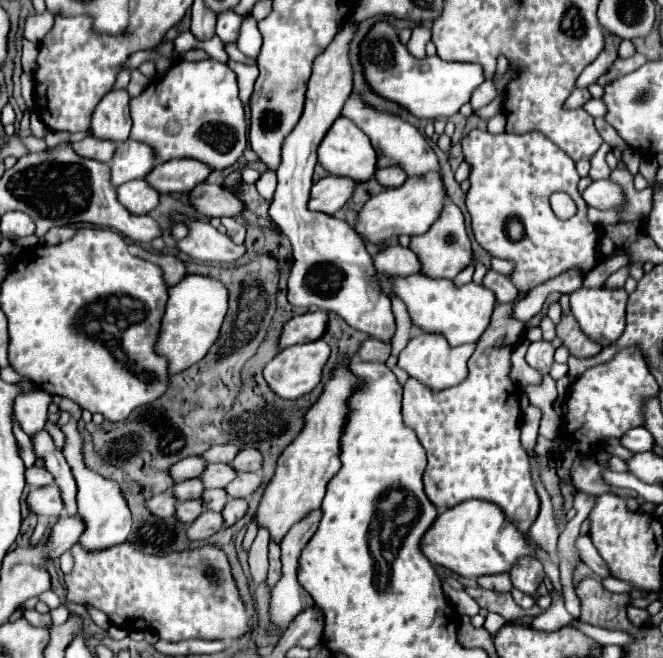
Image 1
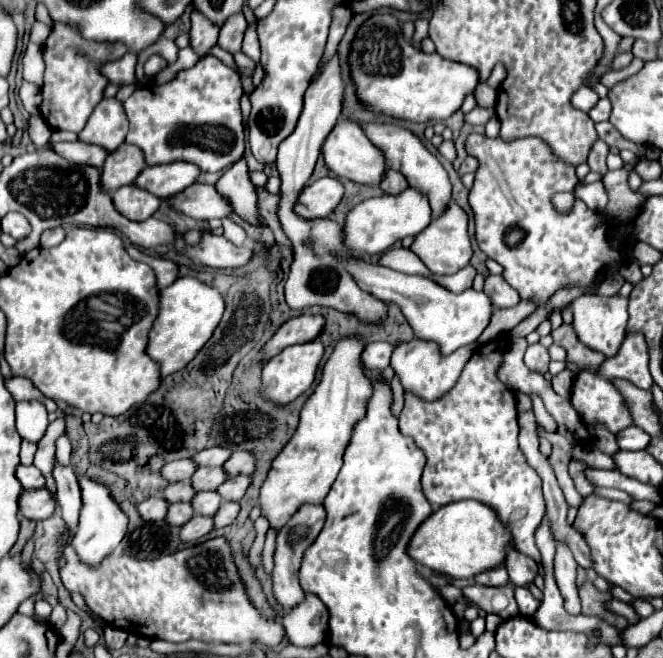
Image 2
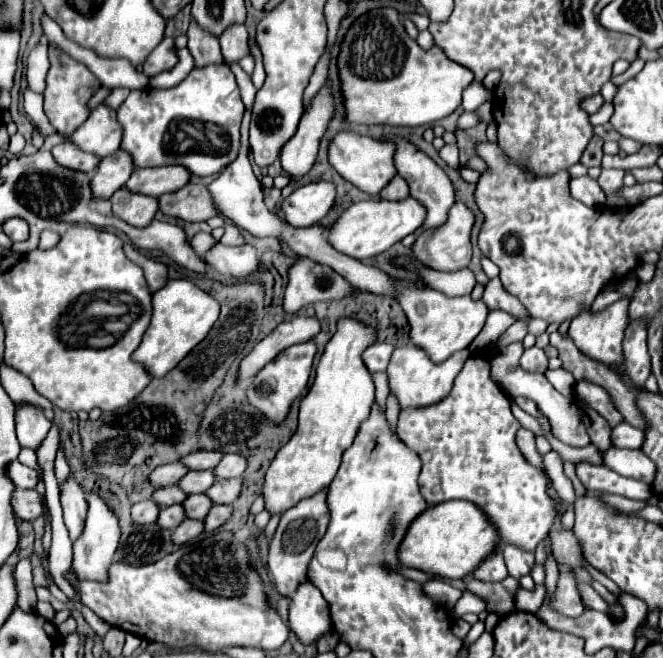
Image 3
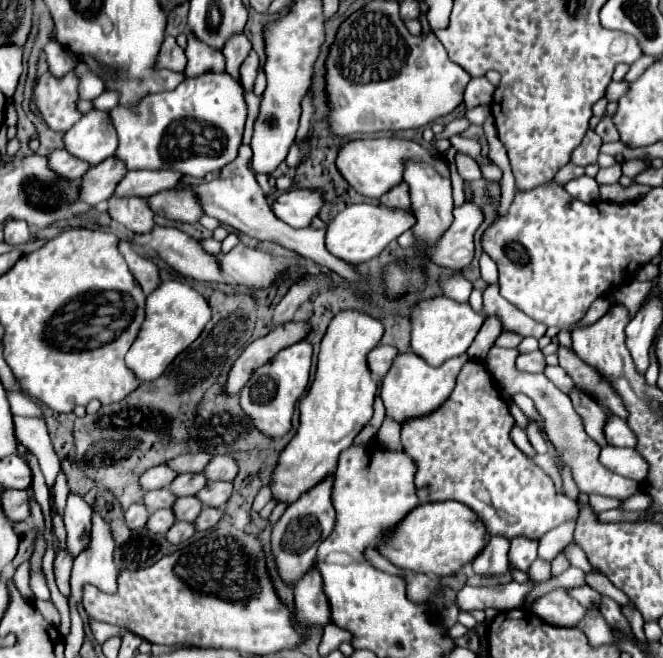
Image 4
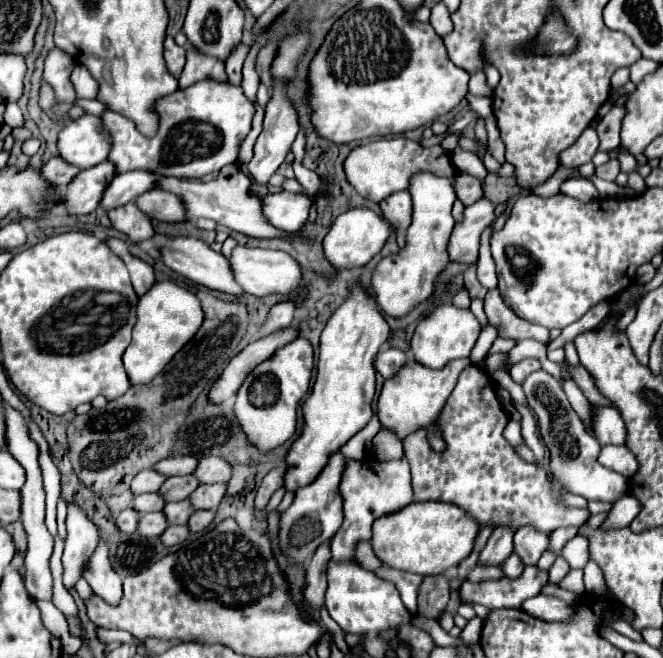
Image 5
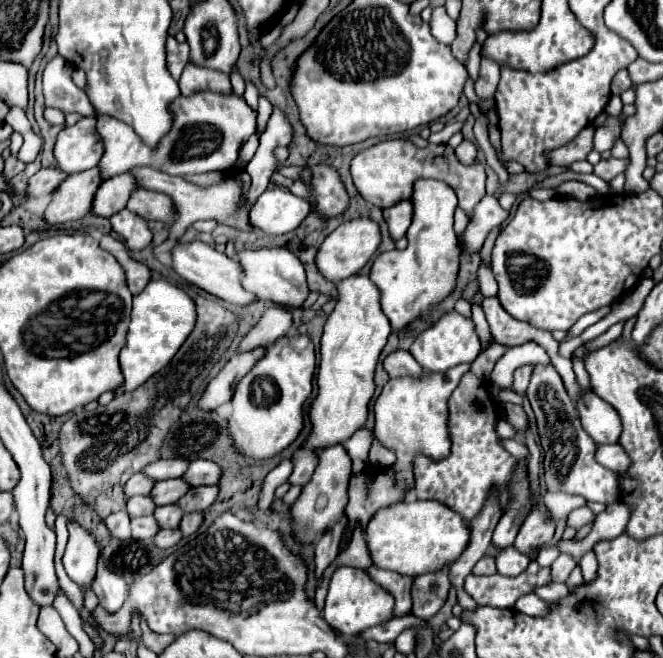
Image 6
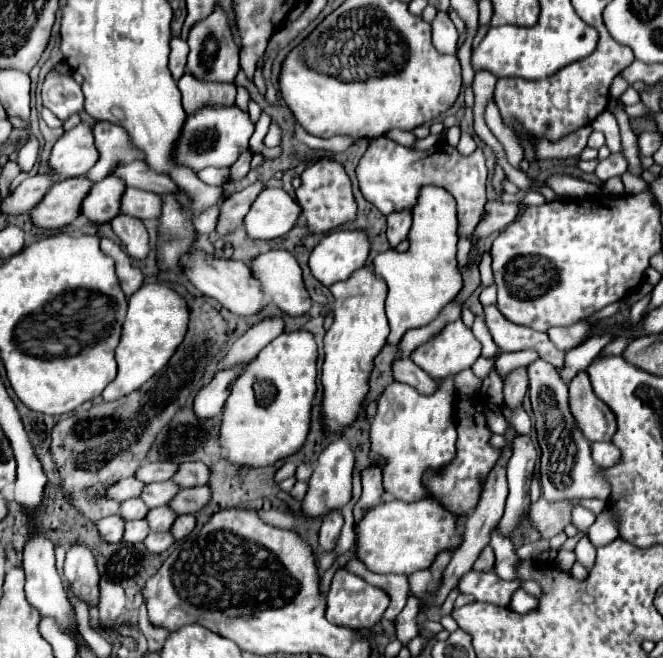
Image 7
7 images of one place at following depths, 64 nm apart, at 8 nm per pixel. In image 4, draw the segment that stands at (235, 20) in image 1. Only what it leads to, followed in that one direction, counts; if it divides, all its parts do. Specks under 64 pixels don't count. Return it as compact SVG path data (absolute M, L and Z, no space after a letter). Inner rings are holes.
M244 32L230 36L230 38L226 40L224 48L222 48L222 52L224 52L224 56L226 56L226 70L228 70L228 74L232 74L236 80L240 78L238 68L240 68L240 64L244 62L244 58L248 56L250 50L252 50L252 46L250 46L250 40L244 36Z

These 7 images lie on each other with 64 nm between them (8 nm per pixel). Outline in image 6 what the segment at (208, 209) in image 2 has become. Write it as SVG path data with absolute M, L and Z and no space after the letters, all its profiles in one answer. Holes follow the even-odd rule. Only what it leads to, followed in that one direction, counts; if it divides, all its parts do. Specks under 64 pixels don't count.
M136 190L132 192L128 200L128 208L132 212L138 212L146 220L160 220L166 224L172 224L176 220L176 208L170 196L162 192L152 192L152 190Z

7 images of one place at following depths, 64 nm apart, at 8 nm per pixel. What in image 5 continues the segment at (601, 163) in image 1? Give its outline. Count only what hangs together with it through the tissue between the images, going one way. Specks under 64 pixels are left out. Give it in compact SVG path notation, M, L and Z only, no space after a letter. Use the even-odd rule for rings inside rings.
M588 126L582 136L576 140L576 144L572 144L572 148L566 148L560 156L560 164L562 166L570 166L570 168L578 168L582 164L592 162L594 154L598 152L598 136L596 130L592 126Z

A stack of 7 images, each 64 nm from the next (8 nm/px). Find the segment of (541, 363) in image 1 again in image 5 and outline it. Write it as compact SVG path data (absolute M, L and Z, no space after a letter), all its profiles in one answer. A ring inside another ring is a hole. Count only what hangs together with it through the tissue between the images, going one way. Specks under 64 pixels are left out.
M526 358L526 360L520 360L518 364L514 364L512 368L510 368L510 376L512 376L512 380L514 382L522 382L528 374L532 374L534 370L540 370L542 366L540 366L540 360L538 358Z

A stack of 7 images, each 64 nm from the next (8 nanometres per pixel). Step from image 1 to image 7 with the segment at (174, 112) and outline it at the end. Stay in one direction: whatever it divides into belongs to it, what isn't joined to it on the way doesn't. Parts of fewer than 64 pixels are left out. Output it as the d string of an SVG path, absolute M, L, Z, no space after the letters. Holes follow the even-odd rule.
M202 104L196 112L186 116L186 122L180 130L180 142L174 142L172 156L178 166L188 166L194 172L200 172L206 166L214 168L230 168L238 156L248 148L248 140L254 132L254 122L246 110L240 110L236 104L218 106L218 104ZM96 122L94 124L94 138L96 138L96 148L100 152L100 160L96 166L88 172L88 178L92 182L100 182L110 172L122 164L130 164L134 160L144 160L144 152L134 148L130 134L120 128L118 124L112 122Z

